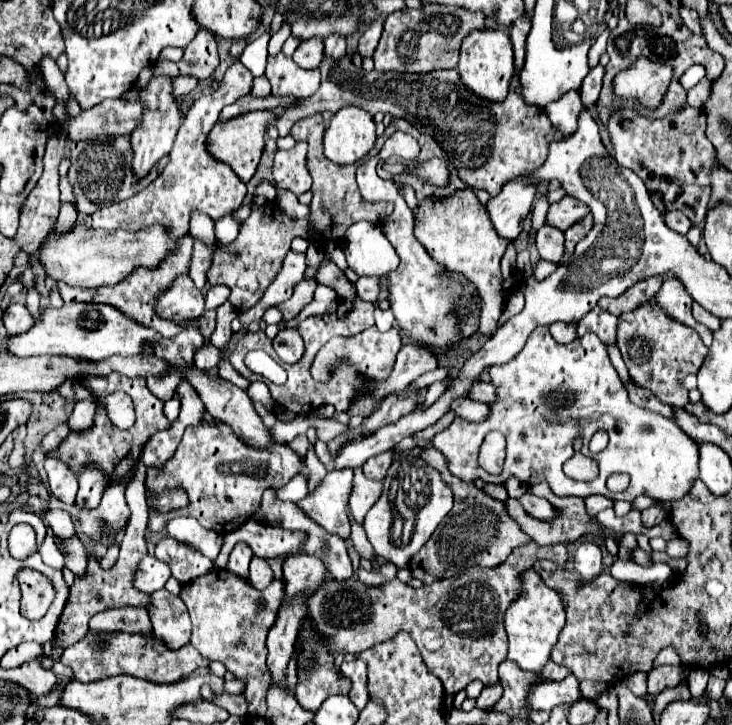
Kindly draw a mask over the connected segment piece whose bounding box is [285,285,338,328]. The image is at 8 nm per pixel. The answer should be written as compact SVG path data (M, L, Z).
M318 285L316 293L314 293L314 299L310 305L306 305L300 315L296 318L286 321L286 328L296 328L300 321L304 321L306 317L310 315L322 315L322 313L334 313L338 307L338 295L334 289L326 287L326 285Z

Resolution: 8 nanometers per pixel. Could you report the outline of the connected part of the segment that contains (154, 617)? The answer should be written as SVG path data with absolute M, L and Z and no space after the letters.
M165 588L151 595L148 605L152 631L168 649L178 649L178 639L190 639L192 625L184 602Z

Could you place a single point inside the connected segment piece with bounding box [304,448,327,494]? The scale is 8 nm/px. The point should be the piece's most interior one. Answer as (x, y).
(317, 470)

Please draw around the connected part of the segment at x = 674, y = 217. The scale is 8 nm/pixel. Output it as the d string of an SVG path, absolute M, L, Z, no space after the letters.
M680 211L664 213L664 223L666 223L672 231L676 231L676 233L680 233L680 235L686 235L688 229L692 227L692 223L688 221L688 217L686 217L684 213L680 213Z

